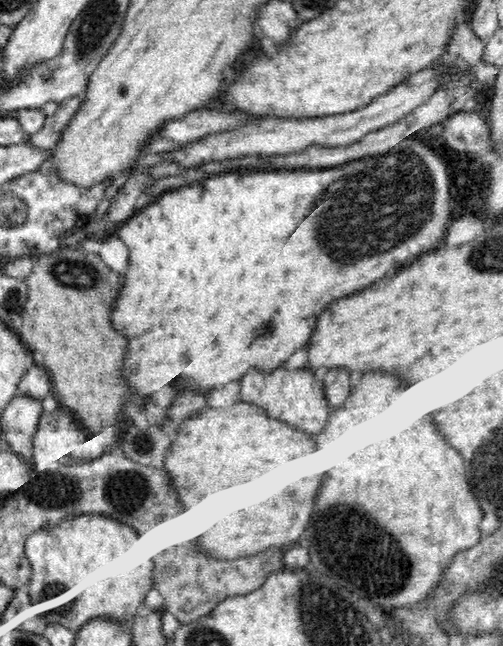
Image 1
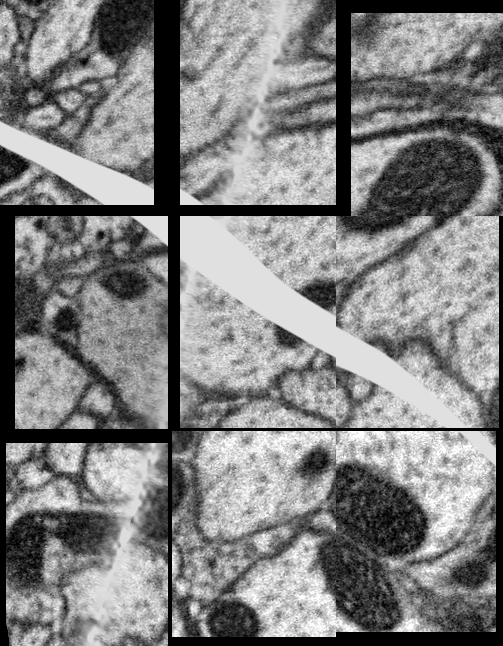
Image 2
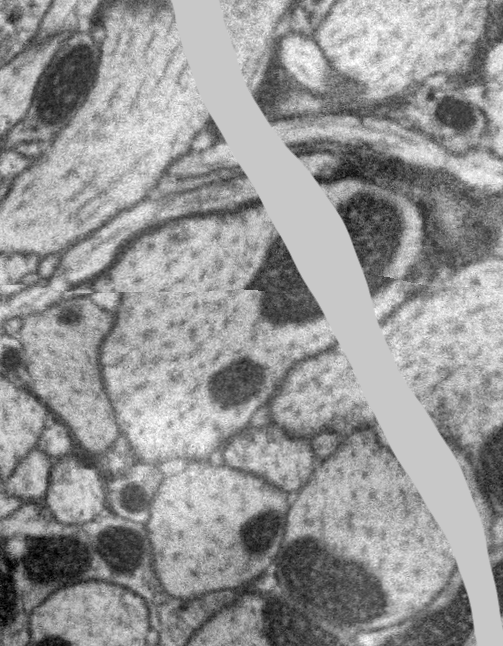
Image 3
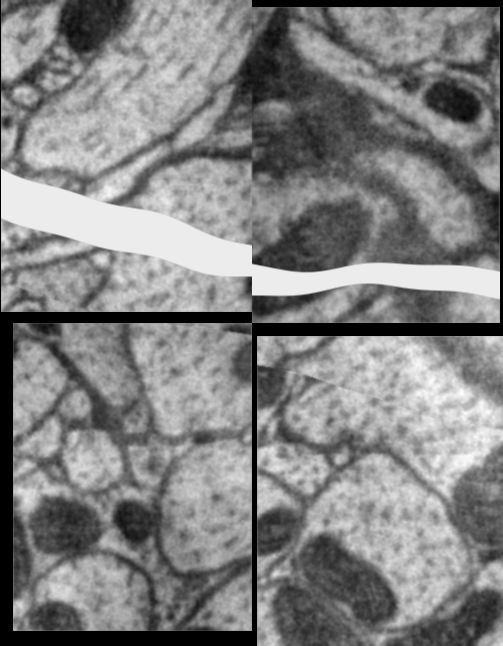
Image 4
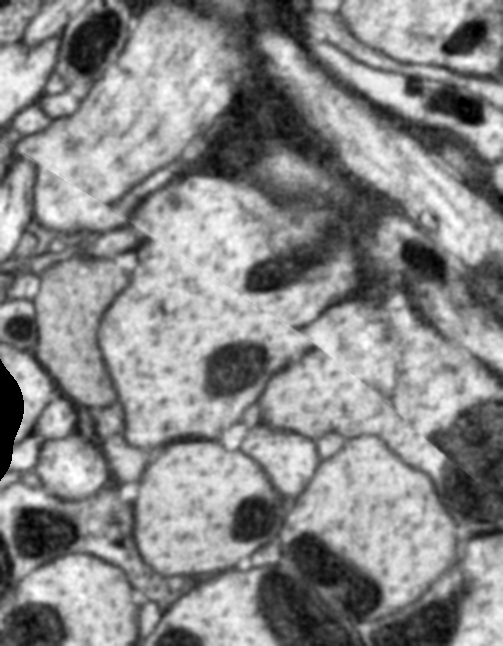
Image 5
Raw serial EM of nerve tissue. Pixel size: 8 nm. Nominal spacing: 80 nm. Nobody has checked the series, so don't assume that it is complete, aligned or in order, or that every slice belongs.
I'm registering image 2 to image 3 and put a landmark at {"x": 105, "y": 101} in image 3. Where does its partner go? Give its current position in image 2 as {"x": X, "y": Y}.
{"x": 190, "y": 38}

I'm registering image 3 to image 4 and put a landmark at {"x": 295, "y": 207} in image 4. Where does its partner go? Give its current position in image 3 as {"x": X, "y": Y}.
{"x": 266, "y": 243}

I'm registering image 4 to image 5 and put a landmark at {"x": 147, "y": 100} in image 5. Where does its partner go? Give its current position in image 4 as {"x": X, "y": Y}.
{"x": 143, "y": 80}

